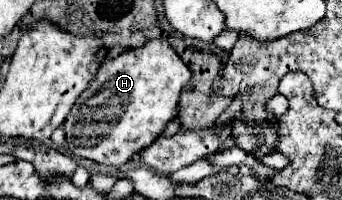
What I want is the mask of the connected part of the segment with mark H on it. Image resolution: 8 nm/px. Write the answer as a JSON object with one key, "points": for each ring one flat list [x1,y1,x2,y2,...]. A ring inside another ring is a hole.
{"points":[[150,39,138,49,102,61,96,79,80,93,64,121,66,145,74,157,92,159,102,165,124,165,136,151,142,151,162,133,174,117,180,91,190,81,192,71,166,39]]}

